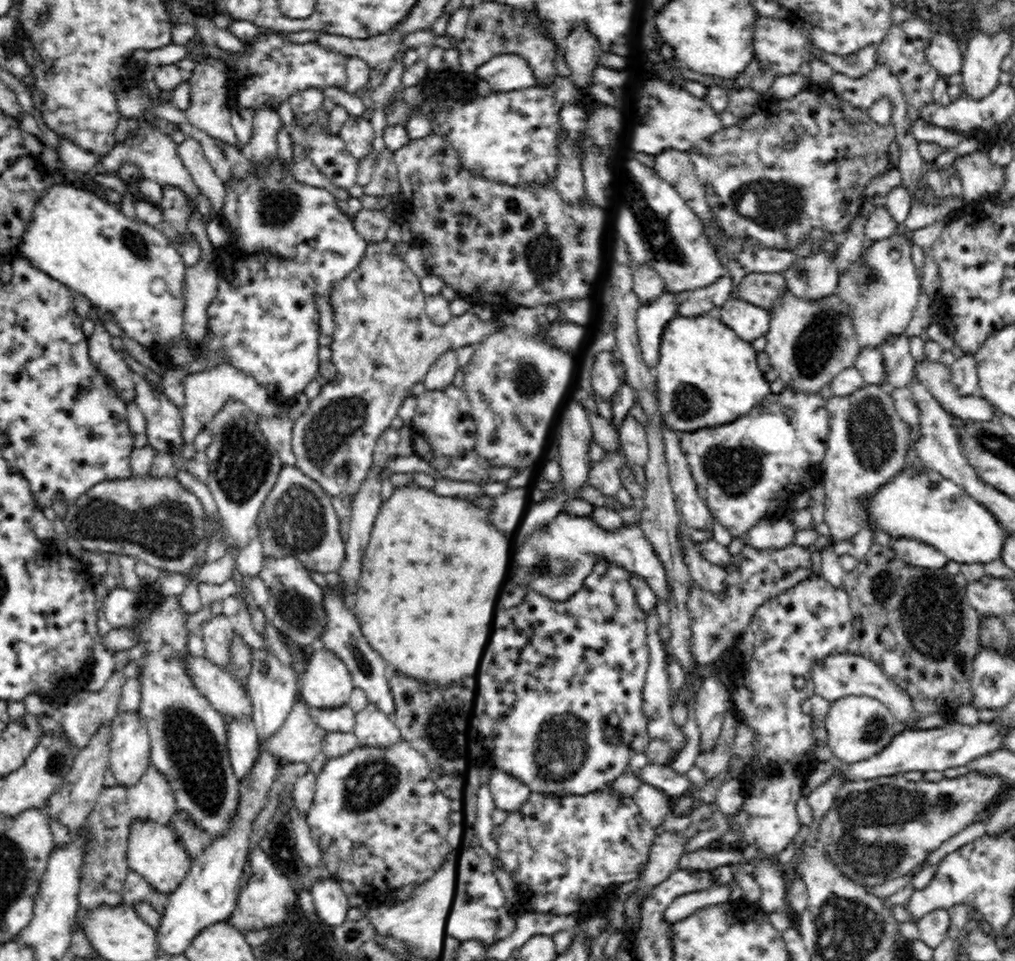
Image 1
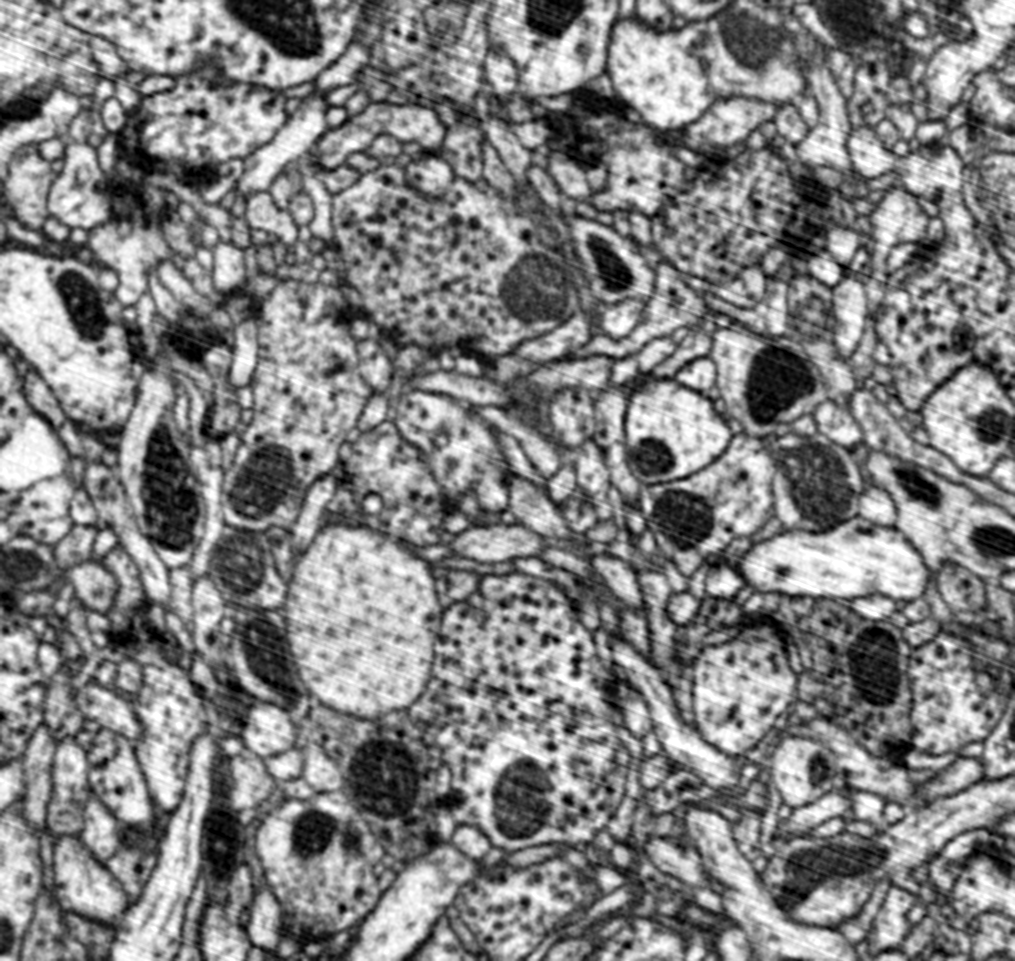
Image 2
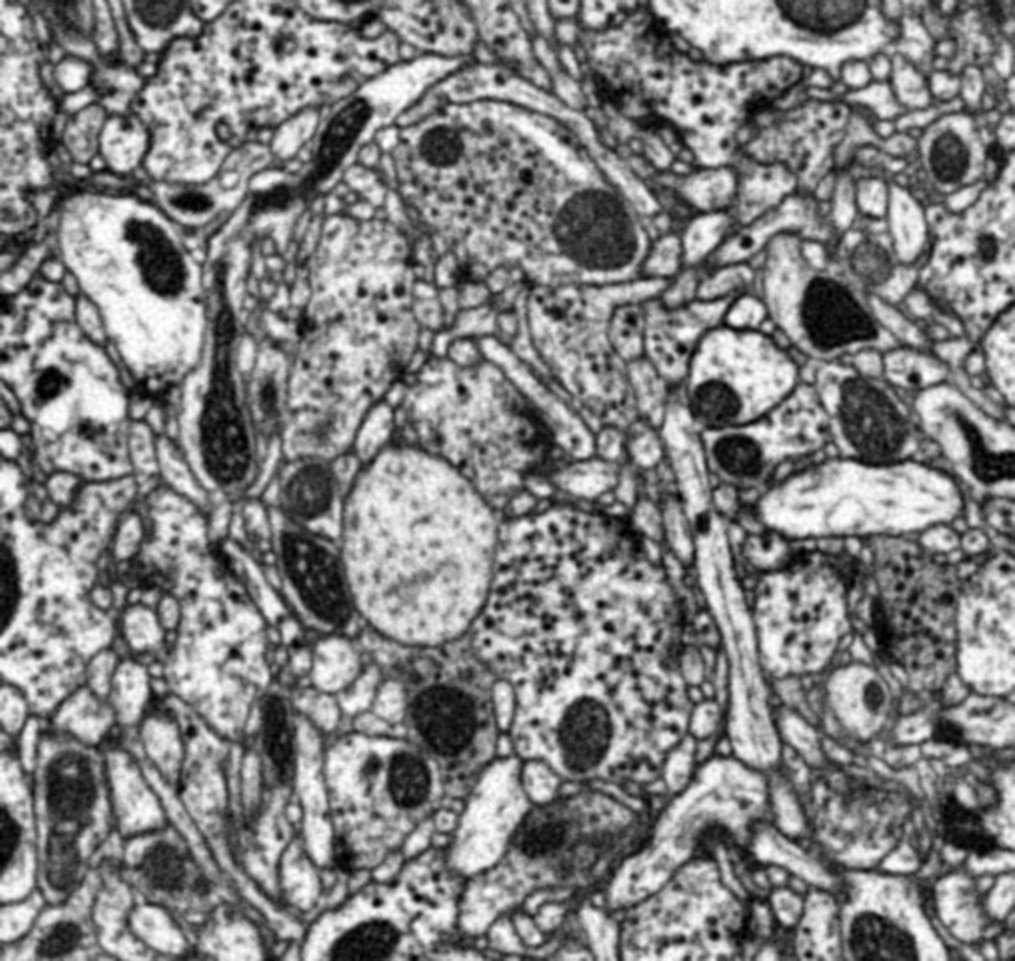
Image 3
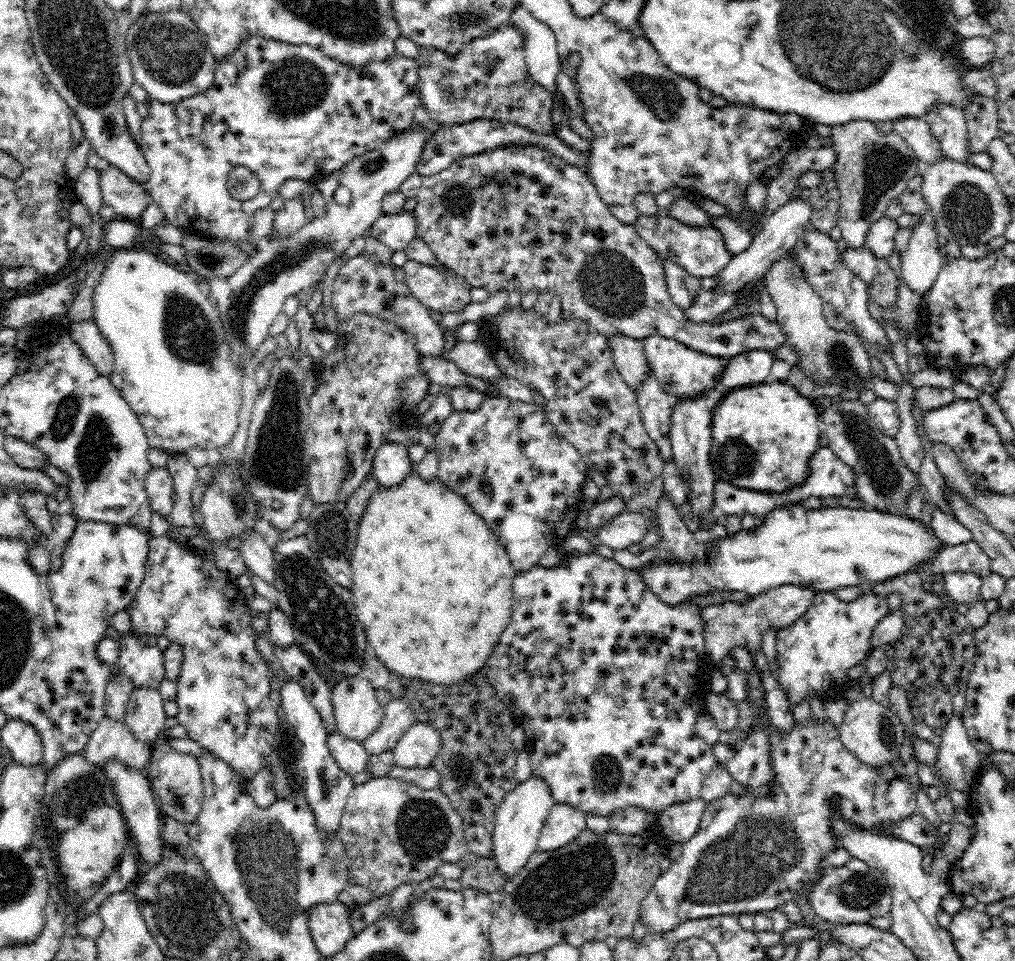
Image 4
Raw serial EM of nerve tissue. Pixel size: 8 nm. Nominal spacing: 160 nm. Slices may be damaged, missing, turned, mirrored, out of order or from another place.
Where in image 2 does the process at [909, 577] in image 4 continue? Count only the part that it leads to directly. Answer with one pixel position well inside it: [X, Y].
[859, 679]

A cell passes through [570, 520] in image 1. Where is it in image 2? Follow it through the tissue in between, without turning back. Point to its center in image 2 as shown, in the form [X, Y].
[683, 744]

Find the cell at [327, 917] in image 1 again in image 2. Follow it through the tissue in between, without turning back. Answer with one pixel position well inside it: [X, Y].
[266, 928]

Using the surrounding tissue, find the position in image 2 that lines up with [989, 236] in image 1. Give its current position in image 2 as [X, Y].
[936, 292]

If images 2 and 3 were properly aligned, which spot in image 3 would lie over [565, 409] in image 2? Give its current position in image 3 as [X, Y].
[623, 353]

